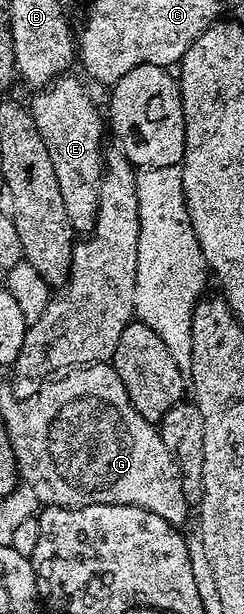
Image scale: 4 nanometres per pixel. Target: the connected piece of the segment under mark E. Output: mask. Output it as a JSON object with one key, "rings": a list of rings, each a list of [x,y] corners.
{"rings":[[[70,77],[55,78],[51,85],[39,89],[35,93],[38,95],[28,102],[28,109],[32,120],[36,120],[40,140],[44,140],[44,148],[48,148],[48,160],[52,160],[52,168],[56,168],[56,180],[60,180],[60,192],[64,196],[64,208],[68,211],[68,220],[73,224],[75,231],[89,232],[94,229],[94,221],[98,215],[98,197],[104,165],[104,149],[102,150],[104,114],[103,111],[102,114],[98,111],[98,106],[90,99],[89,92],[76,79]]]}

